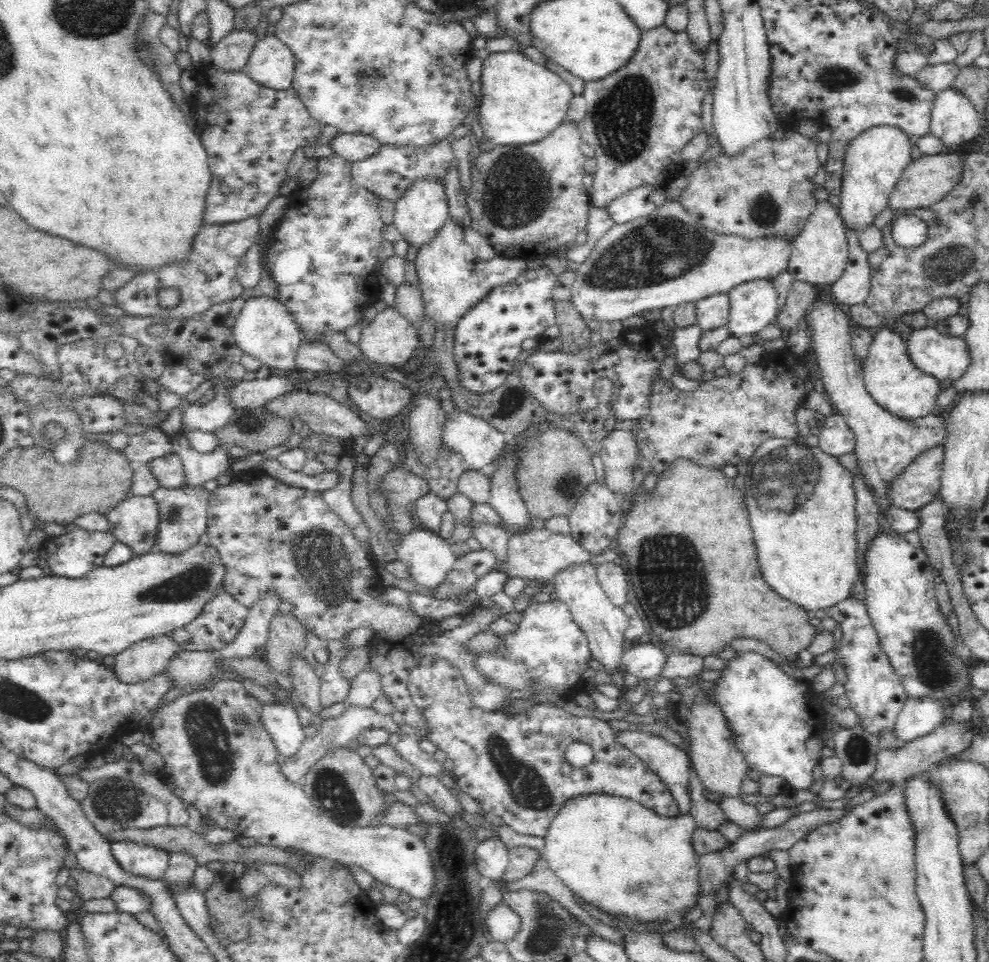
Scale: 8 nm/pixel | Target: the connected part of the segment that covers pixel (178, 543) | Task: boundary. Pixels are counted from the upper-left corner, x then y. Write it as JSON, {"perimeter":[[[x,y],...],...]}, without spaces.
{"perimeter":[[[202,484],[184,487],[159,487],[151,496],[158,503],[160,510],[160,540],[156,551],[164,553],[182,553],[199,541],[208,528],[208,504],[211,503],[212,492],[203,488]]]}

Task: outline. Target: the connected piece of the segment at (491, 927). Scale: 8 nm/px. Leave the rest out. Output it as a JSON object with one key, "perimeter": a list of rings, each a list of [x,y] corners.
{"perimeter":[[[501,902],[487,912],[485,924],[492,940],[506,944],[519,934],[522,917],[511,906]]]}

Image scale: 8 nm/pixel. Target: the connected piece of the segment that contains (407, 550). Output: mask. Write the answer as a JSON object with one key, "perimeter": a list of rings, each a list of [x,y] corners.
{"perimeter":[[[417,524],[395,550],[397,560],[406,566],[410,580],[424,588],[440,586],[457,560],[444,539]]]}

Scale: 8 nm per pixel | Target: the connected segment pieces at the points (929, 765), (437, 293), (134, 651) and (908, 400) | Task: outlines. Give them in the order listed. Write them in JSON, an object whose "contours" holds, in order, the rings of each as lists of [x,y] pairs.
{"contours":[[[[947,715],[947,718],[940,722],[932,732],[921,736],[919,739],[911,740],[910,743],[906,743],[896,750],[881,748],[877,756],[876,772],[866,785],[884,780],[902,784],[906,778],[913,776],[913,774],[931,771],[940,761],[962,752],[970,746],[973,739],[973,728],[973,719],[965,722],[952,722]]],[[[448,216],[432,240],[425,241],[418,248],[414,261],[425,300],[425,318],[434,318],[437,328],[454,326],[454,322],[463,317],[473,303],[490,293],[492,288],[512,284],[528,268],[524,259],[505,259],[497,254],[487,261],[476,257],[472,247],[464,242],[462,226],[463,223],[455,220],[455,217]]],[[[167,635],[156,636],[155,638],[148,638],[140,640],[125,648],[120,654],[114,656],[115,658],[115,673],[120,681],[124,683],[139,683],[142,680],[149,679],[151,676],[160,674],[175,659],[176,655],[182,655],[186,651],[183,645],[174,641]]],[[[879,327],[873,332],[873,339],[863,364],[863,381],[871,397],[888,412],[904,418],[920,418],[934,413],[940,386],[935,376],[915,367],[908,352],[907,341],[889,330]]]]}

